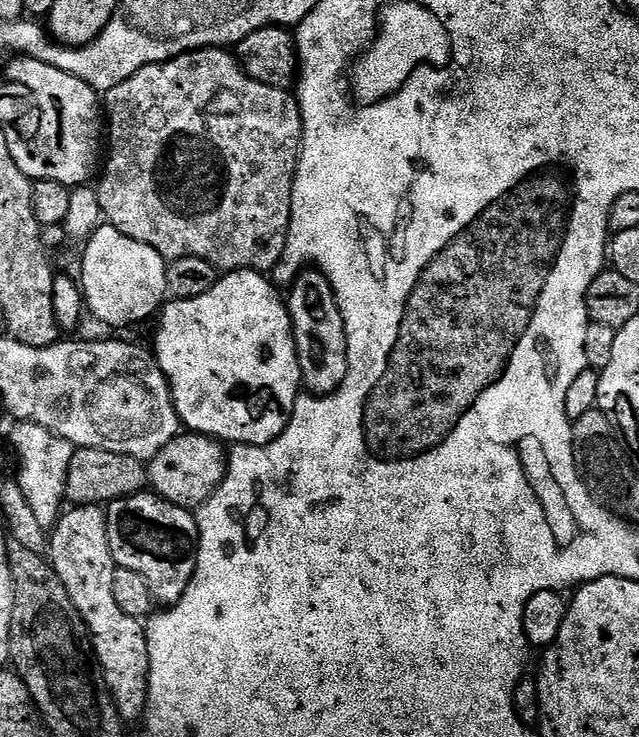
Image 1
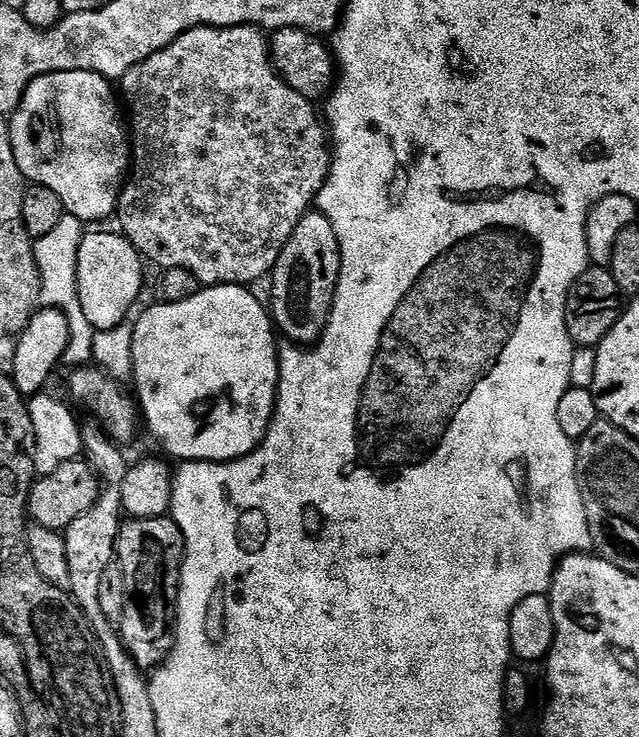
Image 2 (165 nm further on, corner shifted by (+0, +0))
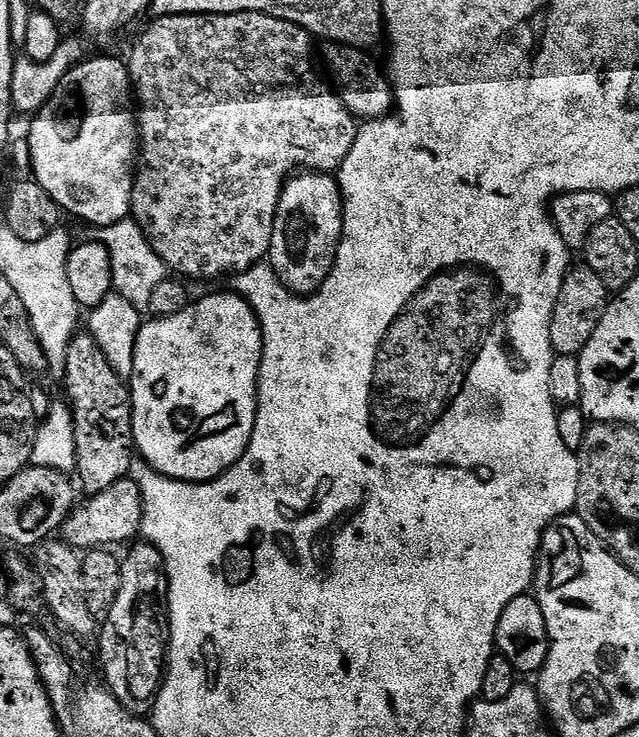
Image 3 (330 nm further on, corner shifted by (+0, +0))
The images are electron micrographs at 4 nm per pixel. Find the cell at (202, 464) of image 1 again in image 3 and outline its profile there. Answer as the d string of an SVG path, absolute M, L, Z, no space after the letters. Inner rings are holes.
M131 478L119 480L110 490L99 492L97 496L88 496L69 516L62 529L62 536L67 543L77 550L95 550L135 541L141 535L142 494L136 481Z

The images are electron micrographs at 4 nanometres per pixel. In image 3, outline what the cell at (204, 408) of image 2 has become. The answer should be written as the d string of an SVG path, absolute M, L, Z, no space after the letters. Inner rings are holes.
M235 291L193 299L178 314L141 323L134 350L132 438L139 459L172 480L205 484L234 466L248 449L256 421L256 387L264 353L264 329L247 300Z

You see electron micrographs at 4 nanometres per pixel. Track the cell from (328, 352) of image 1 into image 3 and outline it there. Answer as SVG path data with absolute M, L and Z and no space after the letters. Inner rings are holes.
M304 170L293 175L282 190L274 218L274 234L267 255L271 268L291 292L297 296L311 296L323 286L336 264L336 251L340 245L343 229L344 199L340 193L339 183L331 175L322 172Z

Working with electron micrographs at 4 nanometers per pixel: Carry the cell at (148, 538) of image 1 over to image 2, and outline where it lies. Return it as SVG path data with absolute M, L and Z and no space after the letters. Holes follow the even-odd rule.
M170 518L125 519L116 539L115 559L124 575L124 613L118 621L120 640L128 657L141 670L155 670L168 659L174 639L184 535Z

